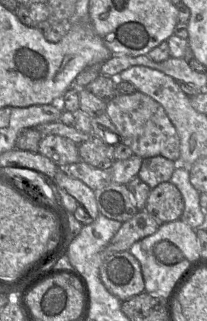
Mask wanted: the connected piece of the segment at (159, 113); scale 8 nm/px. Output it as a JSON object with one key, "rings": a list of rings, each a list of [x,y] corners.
{"rings":[[[140,91],[129,95],[118,95],[107,101],[105,113],[117,129],[121,143],[128,146],[134,155],[142,159],[162,156],[179,163],[179,136],[164,108],[154,99]]]}

